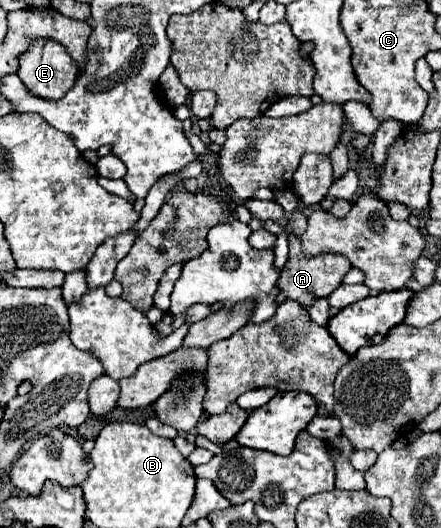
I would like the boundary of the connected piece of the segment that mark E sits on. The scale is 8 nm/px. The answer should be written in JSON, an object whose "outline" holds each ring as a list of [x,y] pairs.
{"outline":[[[35,41],[21,55],[17,71],[27,91],[43,99],[61,99],[73,87],[77,73],[77,65],[55,41]]]}

